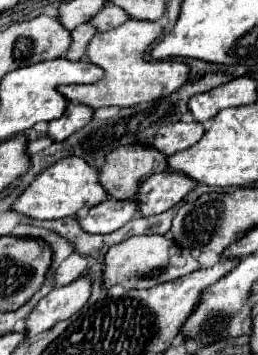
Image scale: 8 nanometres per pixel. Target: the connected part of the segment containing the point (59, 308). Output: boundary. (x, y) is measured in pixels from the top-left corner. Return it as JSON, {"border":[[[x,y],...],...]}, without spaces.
{"border":[[[89,275],[77,277],[75,281],[53,289],[47,297],[43,297],[37,307],[29,313],[27,321],[27,337],[33,337],[59,321],[69,319],[73,313],[77,313],[91,297],[93,281]]]}

